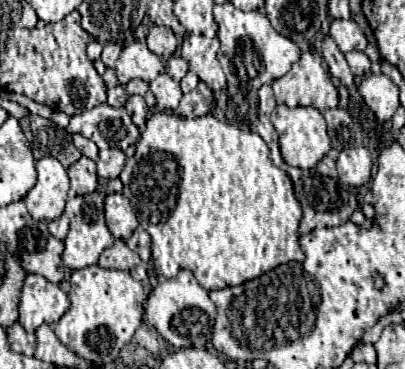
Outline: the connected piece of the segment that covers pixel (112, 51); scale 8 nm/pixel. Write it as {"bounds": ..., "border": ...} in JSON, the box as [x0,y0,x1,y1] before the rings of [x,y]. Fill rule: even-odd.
{"bounds":[101,43,121,67],"border":[[[107,43],[103,47],[103,53],[101,53],[101,61],[105,63],[105,67],[115,67],[119,53],[121,53],[121,47],[117,43]]]}

